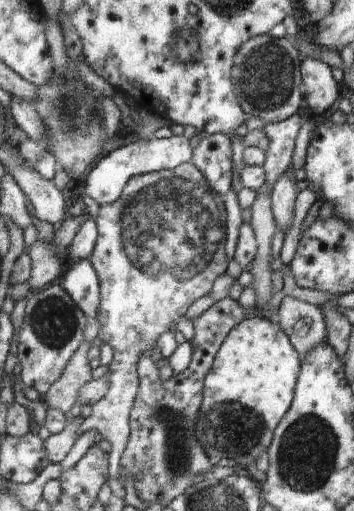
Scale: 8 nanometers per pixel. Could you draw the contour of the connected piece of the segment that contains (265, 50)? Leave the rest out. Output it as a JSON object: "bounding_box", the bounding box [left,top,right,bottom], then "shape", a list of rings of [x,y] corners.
{"bounding_box":[231,35,303,124],"shape":[[[257,35],[244,42],[235,53],[231,69],[231,82],[239,106],[246,112],[260,118],[264,124],[276,123],[293,116],[303,102],[303,84],[300,66],[303,56],[297,50],[295,42],[289,38],[273,38],[267,35]]]}

